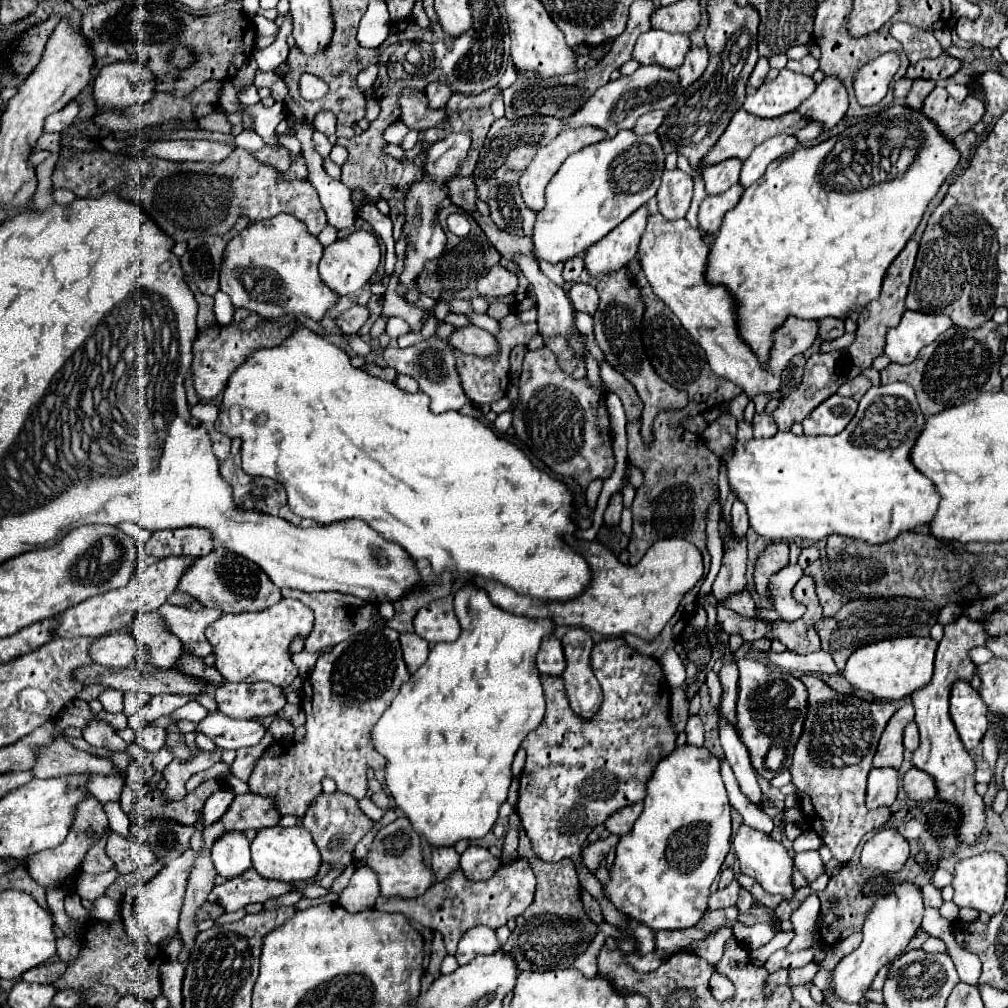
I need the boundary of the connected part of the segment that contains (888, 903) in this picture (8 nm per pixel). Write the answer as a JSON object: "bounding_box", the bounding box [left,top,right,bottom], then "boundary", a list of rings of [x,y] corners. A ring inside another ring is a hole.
{"bounding_box":[831,883,925,1003],"boundary":[[[909,883],[895,887],[893,893],[879,899],[863,925],[861,945],[853,953],[845,955],[831,973],[833,995],[845,1003],[859,1003],[865,991],[871,987],[877,971],[883,965],[889,965],[895,957],[899,957],[905,951],[907,943],[911,941],[911,937],[923,921],[923,911],[925,907],[921,901],[921,889]]]}

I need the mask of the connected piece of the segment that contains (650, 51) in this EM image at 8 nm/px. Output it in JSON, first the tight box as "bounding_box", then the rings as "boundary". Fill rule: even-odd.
{"bounding_box":[633,29,691,69],"boundary":[[[649,29],[637,39],[633,59],[637,59],[641,65],[659,63],[667,69],[679,69],[689,49],[691,37],[687,33],[667,33]]]}

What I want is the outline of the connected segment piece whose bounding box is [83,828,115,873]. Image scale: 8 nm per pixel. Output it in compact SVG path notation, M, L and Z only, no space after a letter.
M110 828L107 829L107 833L89 851L89 857L85 859L85 865L83 865L83 871L85 873L105 873L105 871L111 871L115 867L113 861L109 859L109 855L105 853L107 836L110 832Z

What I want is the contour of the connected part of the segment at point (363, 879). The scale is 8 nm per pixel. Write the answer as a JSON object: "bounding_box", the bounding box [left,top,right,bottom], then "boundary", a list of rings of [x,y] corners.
{"bounding_box":[339,865,379,911],"boundary":[[[369,865],[355,869],[349,885],[343,889],[339,903],[349,911],[373,909],[375,899],[379,897],[379,877]]]}

